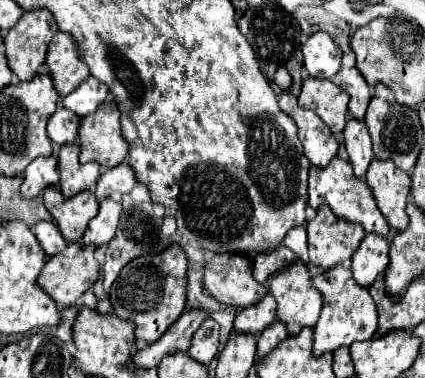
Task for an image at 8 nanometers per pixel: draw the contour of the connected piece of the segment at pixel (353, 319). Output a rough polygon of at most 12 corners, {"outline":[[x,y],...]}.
{"outline":[[350,268],[324,270],[314,356],[368,340],[378,328],[368,288]]}

